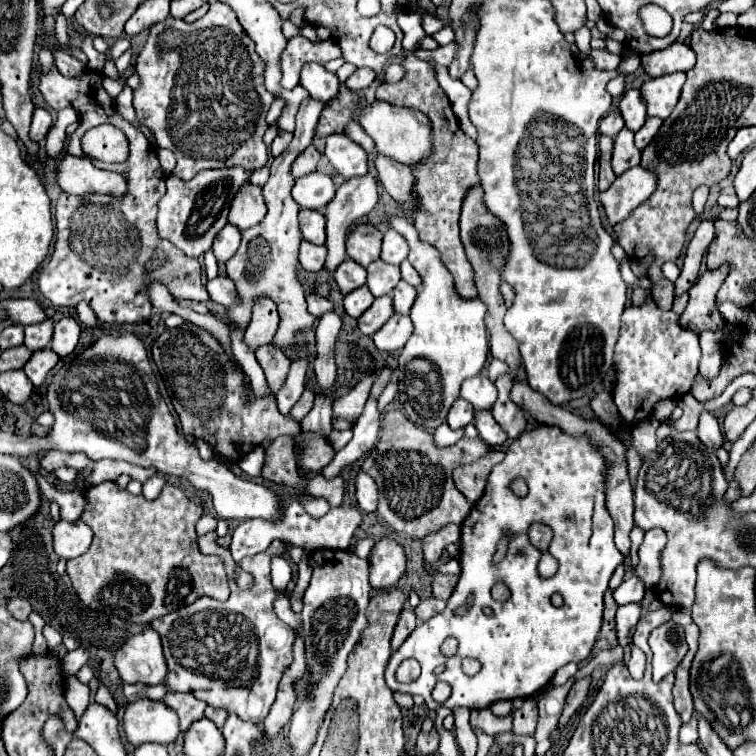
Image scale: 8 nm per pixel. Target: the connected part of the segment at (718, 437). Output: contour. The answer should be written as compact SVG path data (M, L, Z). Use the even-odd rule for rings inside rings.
M704 412L704 414L700 416L698 438L700 438L708 448L714 448L714 450L718 450L718 448L724 444L724 436L722 436L722 432L720 432L718 420L716 420L710 412Z

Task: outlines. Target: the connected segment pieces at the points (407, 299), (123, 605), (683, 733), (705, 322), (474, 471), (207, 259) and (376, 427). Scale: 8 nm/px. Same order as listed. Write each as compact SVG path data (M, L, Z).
M400 280L398 286L392 290L392 302L398 314L408 314L414 304L414 298L416 298L416 288L406 284L404 280Z
M102 482L86 488L84 496L88 504L80 520L92 528L94 540L88 552L76 560L70 560L66 568L72 586L84 606L92 610L110 606L134 624L150 624L154 618L166 616L186 604L192 604L200 596L228 600L230 588L222 560L216 556L204 556L198 550L198 536L194 526L202 516L202 506L188 500L178 486L166 484L156 500L146 500L144 496L134 496L130 492L118 490L114 482Z
M692 718L688 724L684 724L684 726L680 728L680 742L684 742L684 744L698 742L698 728L696 728L696 718Z
M718 268L714 272L704 272L700 280L690 288L690 300L686 310L680 314L680 324L692 332L718 330L720 312L716 308L716 292L724 282L728 268Z
M492 450L472 464L459 466L452 474L455 486L472 504L475 504L478 498L484 494L486 480L488 480L492 466L496 466L504 457L503 451Z
M211 249L204 254L204 264L207 279L215 278L218 274L218 262Z
M368 400L364 406L362 416L358 418L358 422L354 424L354 438L336 452L334 460L322 468L322 476L326 480L336 478L348 464L364 458L376 444L376 440L380 438L380 410L376 406L374 400Z

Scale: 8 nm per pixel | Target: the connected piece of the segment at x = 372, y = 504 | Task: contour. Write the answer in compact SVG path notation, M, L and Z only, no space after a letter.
M366 472L358 474L356 500L364 512L376 512L376 508L378 508L378 488L376 488L376 482L372 480L372 476L368 476Z

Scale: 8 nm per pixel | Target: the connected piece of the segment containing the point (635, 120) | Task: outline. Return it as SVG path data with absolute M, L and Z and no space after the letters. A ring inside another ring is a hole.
M628 90L622 96L618 110L620 110L628 130L638 132L644 126L644 122L646 122L646 102L644 102L640 90Z

